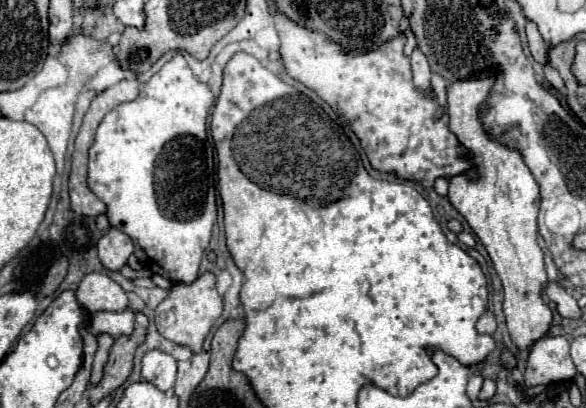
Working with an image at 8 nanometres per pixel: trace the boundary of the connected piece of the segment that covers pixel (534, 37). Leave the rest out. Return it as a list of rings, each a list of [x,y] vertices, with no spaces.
[[[528,21],[528,25],[526,25],[526,37],[528,37],[528,45],[530,45],[532,57],[534,57],[538,63],[546,65],[546,63],[548,63],[548,49],[550,49],[550,47],[544,43],[544,39],[542,39],[540,33],[538,33],[538,27],[536,27],[532,21]]]

